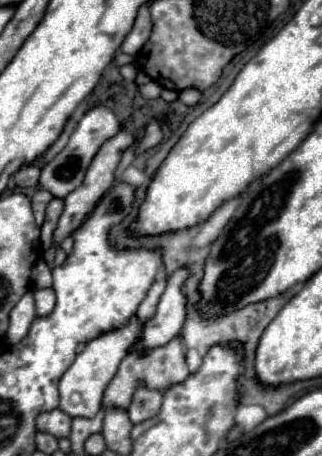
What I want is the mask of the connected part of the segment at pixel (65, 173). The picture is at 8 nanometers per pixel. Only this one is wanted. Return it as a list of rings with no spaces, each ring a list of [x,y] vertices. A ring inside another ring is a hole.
[[[96,106],[92,110],[88,110],[80,120],[76,130],[72,132],[68,144],[50,160],[40,168],[40,186],[44,190],[48,190],[54,198],[66,198],[74,188],[78,188],[86,176],[86,170],[92,162],[92,158],[96,156],[96,152],[100,150],[100,146],[116,136],[120,132],[120,122],[116,120],[114,112],[106,106]]]

